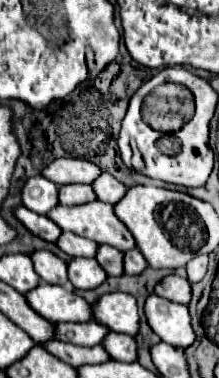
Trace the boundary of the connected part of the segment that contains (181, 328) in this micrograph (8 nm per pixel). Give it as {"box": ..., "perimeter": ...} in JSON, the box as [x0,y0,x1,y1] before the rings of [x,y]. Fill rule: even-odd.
{"box":[145,294,195,348],"perimeter":[[[151,294],[145,302],[145,316],[163,342],[179,348],[187,348],[195,342],[191,314],[185,304],[167,302],[165,298]]]}

